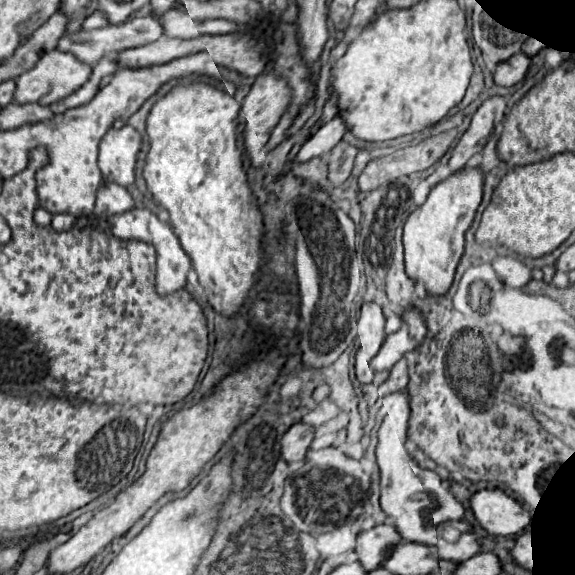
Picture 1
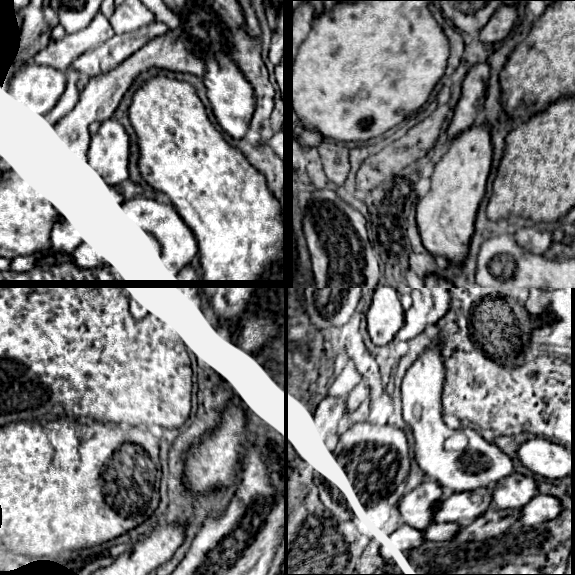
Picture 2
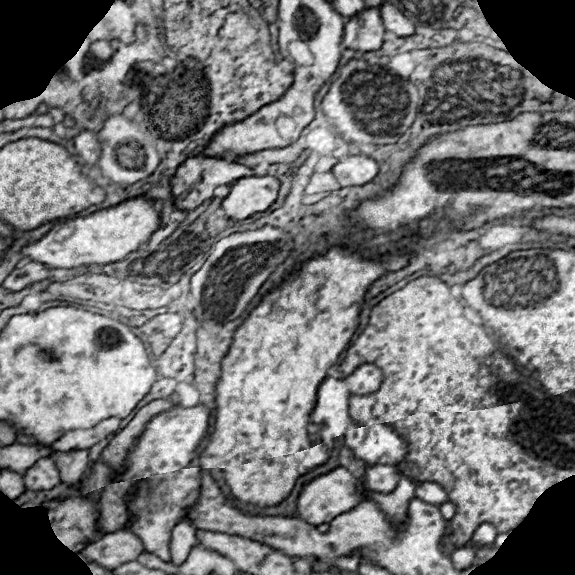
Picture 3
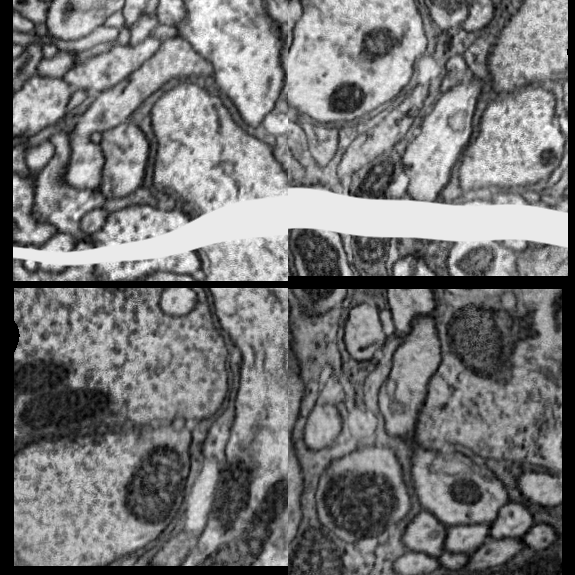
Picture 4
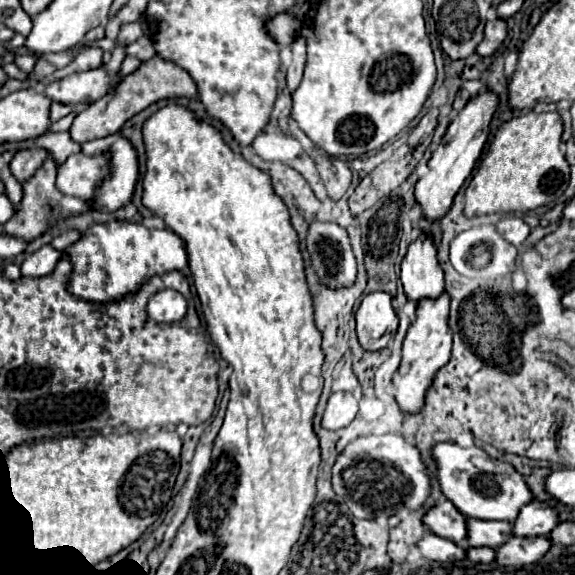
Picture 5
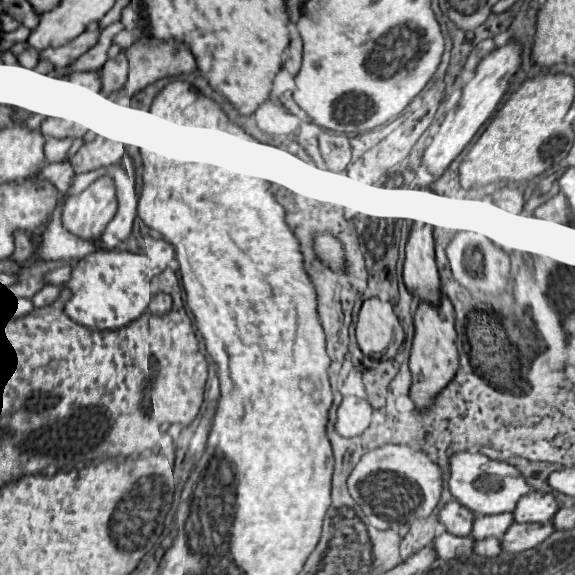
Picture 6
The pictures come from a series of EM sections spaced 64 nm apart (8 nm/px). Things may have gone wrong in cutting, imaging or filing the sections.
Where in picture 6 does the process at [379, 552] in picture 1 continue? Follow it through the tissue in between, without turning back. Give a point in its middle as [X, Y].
[458, 521]

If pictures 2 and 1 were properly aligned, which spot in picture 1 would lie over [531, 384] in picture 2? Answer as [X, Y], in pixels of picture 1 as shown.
[498, 430]

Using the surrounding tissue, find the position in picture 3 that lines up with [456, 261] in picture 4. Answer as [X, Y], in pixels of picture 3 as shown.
[142, 173]

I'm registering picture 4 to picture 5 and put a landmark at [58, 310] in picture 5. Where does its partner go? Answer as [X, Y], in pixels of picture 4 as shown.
[77, 305]

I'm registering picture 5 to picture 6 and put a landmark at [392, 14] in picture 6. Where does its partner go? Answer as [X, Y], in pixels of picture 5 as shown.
[390, 33]

